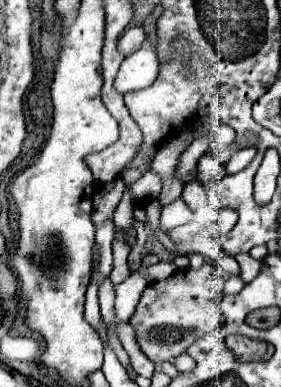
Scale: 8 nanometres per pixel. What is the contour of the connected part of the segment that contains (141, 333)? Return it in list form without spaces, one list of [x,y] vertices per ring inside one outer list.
[[[206,262],[198,270],[176,270],[176,274],[172,274],[170,278],[148,284],[136,306],[134,316],[130,318],[140,350],[154,364],[162,364],[166,360],[174,362],[198,338],[202,338],[206,332],[216,330],[224,322],[218,306],[222,286],[224,272],[212,262]]]

